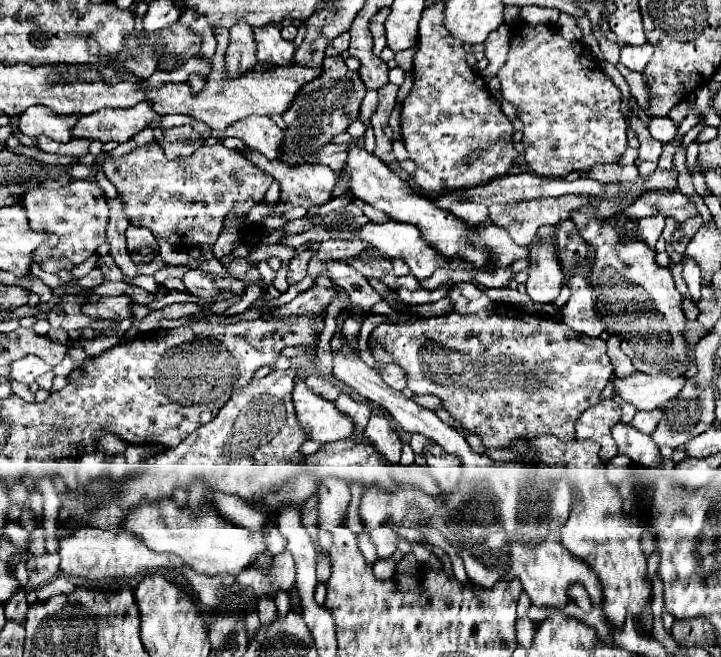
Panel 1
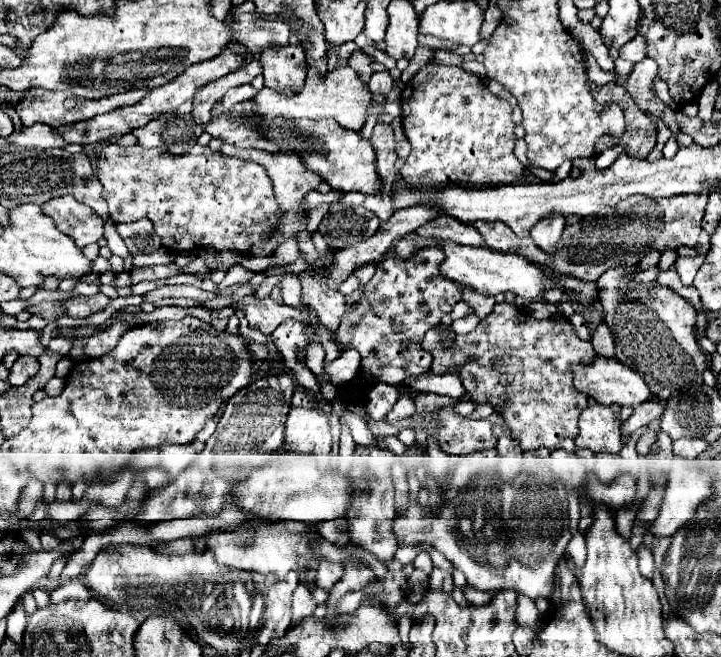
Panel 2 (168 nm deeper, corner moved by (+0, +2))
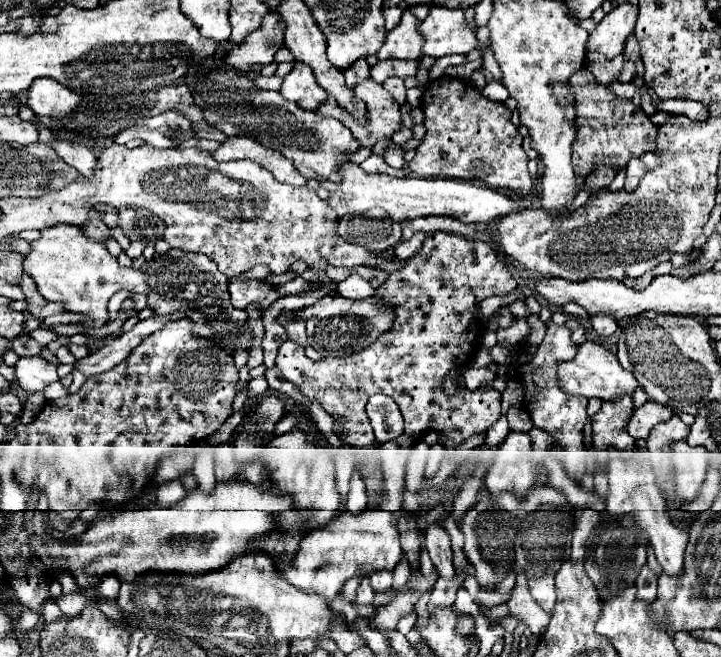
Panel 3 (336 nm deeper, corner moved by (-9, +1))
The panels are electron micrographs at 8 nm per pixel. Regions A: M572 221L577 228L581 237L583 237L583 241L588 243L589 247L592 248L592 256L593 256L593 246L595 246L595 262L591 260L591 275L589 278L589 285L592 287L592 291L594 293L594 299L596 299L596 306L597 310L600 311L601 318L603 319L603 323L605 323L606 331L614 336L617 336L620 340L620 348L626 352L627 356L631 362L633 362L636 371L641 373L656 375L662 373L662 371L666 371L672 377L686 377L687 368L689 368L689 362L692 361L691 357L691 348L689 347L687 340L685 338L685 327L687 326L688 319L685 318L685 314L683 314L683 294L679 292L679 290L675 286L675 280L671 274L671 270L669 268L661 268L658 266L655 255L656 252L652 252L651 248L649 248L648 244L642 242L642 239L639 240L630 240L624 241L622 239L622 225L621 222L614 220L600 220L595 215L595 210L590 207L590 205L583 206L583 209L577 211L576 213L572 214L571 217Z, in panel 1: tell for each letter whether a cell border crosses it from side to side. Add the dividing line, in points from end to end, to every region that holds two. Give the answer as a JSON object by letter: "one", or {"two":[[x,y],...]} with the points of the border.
{"A":"one"}

